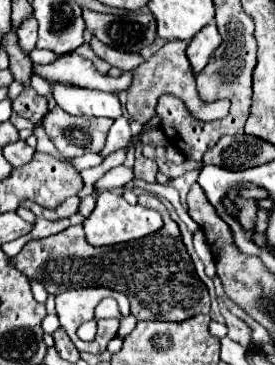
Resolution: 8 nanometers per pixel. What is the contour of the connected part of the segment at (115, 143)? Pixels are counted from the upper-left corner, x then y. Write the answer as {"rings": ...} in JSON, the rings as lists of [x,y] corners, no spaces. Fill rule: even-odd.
{"rings":[[[125,117],[115,119],[115,123],[113,123],[113,127],[109,131],[109,137],[107,137],[107,145],[101,151],[101,155],[111,155],[117,149],[127,149],[131,137],[133,137],[133,133],[131,133],[129,121]]]}

